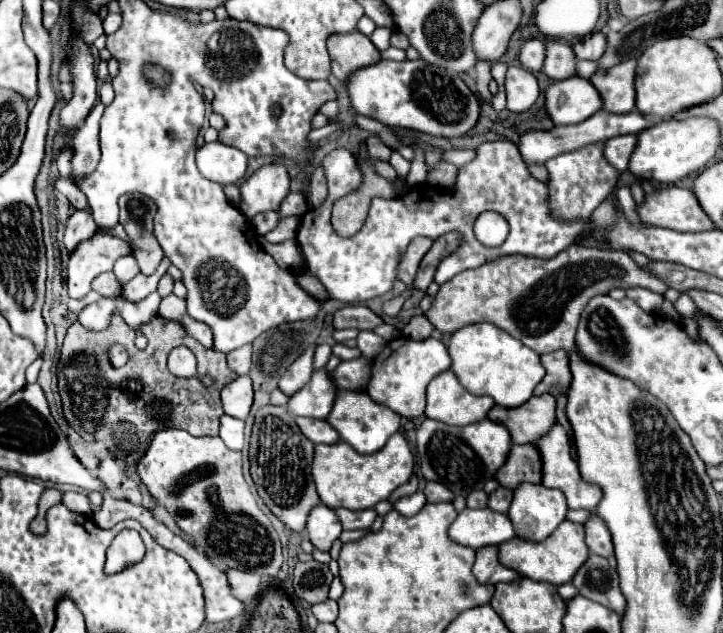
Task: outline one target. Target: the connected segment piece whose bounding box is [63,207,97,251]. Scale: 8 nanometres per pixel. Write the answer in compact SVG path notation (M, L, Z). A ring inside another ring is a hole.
M89 207L75 209L67 221L67 229L65 229L65 237L63 237L65 247L71 251L73 247L77 247L77 243L81 243L81 239L87 239L95 229L97 229L97 225L93 221L91 209Z

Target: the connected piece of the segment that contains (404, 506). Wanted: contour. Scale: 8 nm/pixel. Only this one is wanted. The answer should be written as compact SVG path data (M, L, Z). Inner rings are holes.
M417 491L417 493L403 497L397 503L393 503L393 509L399 511L401 515L405 515L405 517L411 517L411 515L417 515L425 507L425 503L427 503L425 495L421 491Z

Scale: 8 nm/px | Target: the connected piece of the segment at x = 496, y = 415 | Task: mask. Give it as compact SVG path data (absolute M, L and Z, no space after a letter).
M545 393L531 397L527 403L513 409L495 405L487 417L505 425L513 443L533 443L555 423L555 399Z

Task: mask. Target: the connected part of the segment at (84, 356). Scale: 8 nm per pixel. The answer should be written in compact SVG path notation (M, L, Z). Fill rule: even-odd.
M113 315L113 325L99 333L85 331L79 323L73 323L67 329L63 347L61 347L61 361L57 365L57 377L59 377L59 395L63 401L63 413L67 423L85 439L85 441L101 441L107 445L107 449L125 465L137 465L139 459L145 455L153 433L163 429L183 429L191 435L217 435L219 433L219 417L223 415L219 391L225 387L221 383L221 371L229 371L227 359L223 353L215 349L205 349L195 339L189 339L185 335L183 327L177 327L177 323L169 323L167 319L153 319L153 323L147 323L141 333L147 337L147 347L137 349L135 345L135 331L125 325L125 321L119 315ZM113 343L121 343L127 353L129 361L123 367L113 367L109 361L109 347ZM185 345L189 347L197 357L197 377L179 379L169 373L167 369L167 355L173 347ZM209 375L215 383L211 387L205 387L201 383L201 377Z

